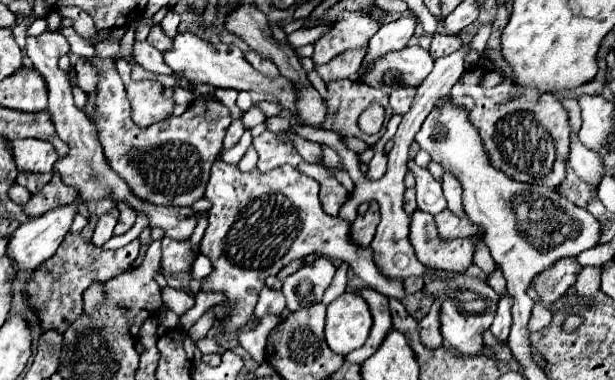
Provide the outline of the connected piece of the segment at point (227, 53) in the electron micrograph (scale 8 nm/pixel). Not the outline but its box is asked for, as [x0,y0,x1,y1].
[165,32,299,120]

